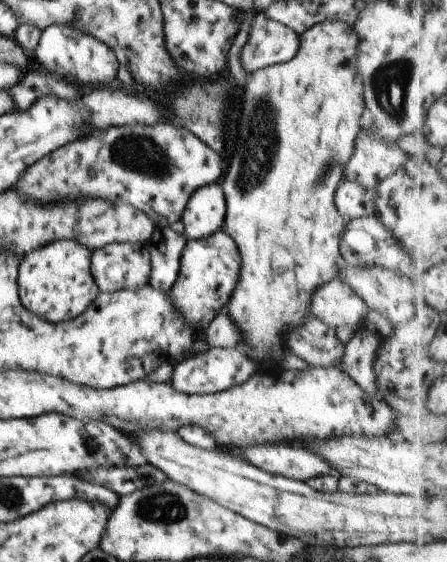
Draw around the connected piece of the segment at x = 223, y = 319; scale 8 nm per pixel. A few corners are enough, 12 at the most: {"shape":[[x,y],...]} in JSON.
{"shape":[[227,308],[204,330],[205,351],[243,342]]}

